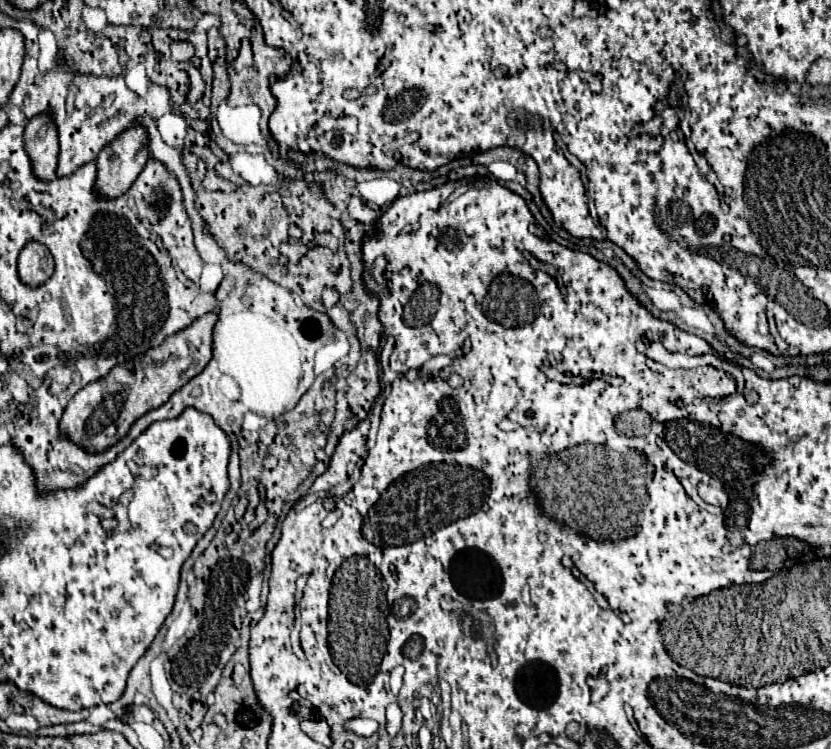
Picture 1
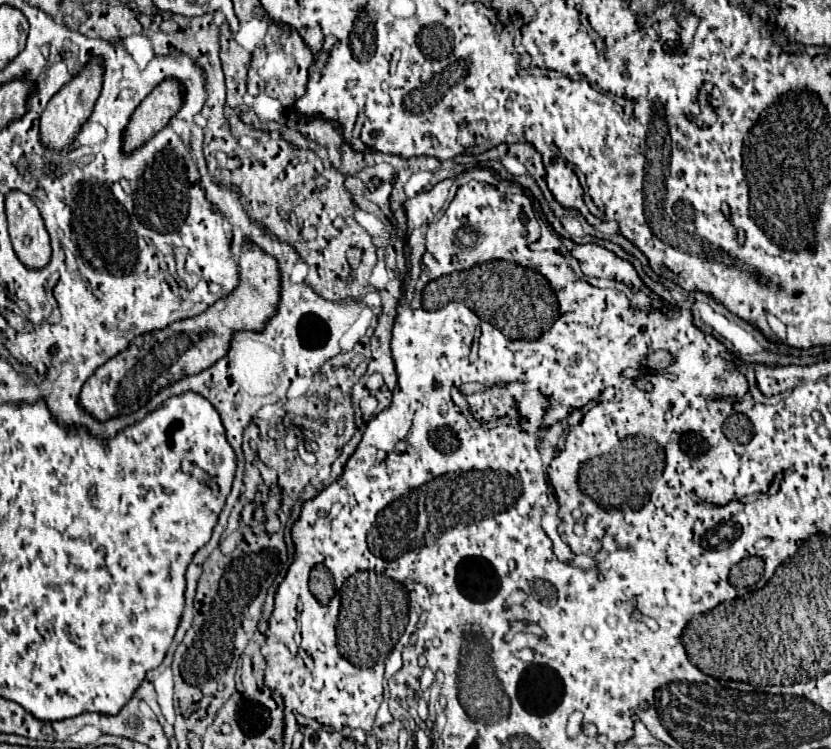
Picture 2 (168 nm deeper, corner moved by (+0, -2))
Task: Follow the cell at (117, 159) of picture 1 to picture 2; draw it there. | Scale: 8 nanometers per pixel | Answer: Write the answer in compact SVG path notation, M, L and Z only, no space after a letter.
M176 78L160 82L136 108L126 132L124 150L130 152L160 132L184 102L184 86Z

